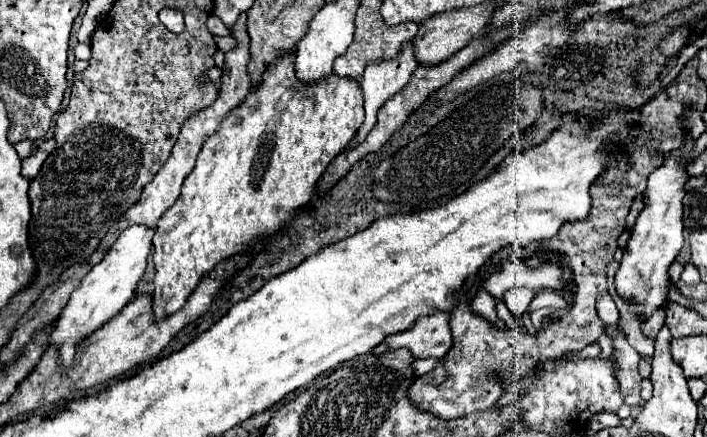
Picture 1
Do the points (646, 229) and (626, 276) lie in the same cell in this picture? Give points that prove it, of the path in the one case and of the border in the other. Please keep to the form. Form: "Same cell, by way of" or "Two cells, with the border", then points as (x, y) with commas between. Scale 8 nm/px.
Same cell, by way of (636, 250)

